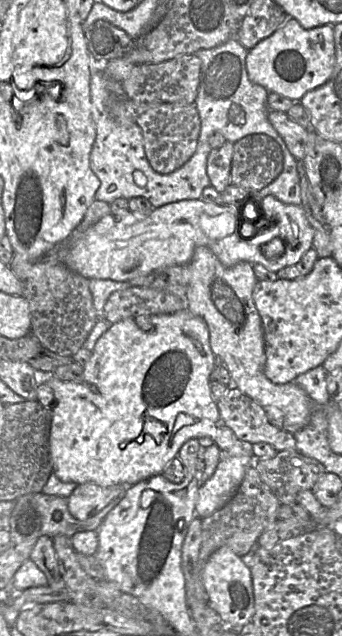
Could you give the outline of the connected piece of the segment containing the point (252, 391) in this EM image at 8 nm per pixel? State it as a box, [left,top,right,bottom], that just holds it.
[186,246,315,435]

